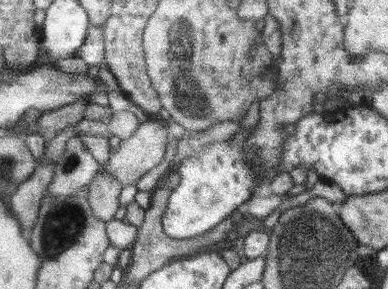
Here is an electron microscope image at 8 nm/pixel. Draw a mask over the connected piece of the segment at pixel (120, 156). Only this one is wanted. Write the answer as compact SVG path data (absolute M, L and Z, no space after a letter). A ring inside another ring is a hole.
M152 120L140 123L139 130L134 137L121 140L116 152L111 153L108 161L107 171L111 173L122 185L126 187L129 183L136 183L146 171L157 166L165 154L166 143L169 137L166 128Z

